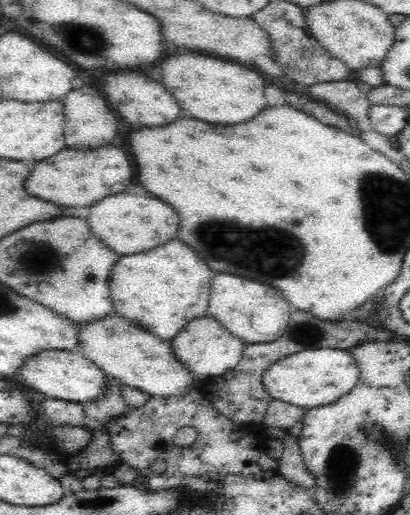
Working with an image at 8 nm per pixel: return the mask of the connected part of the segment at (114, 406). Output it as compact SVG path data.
M113 377L106 378L106 390L102 396L83 404L83 426L91 430L103 430L106 420L116 420L126 412L127 404L121 393L122 384Z

